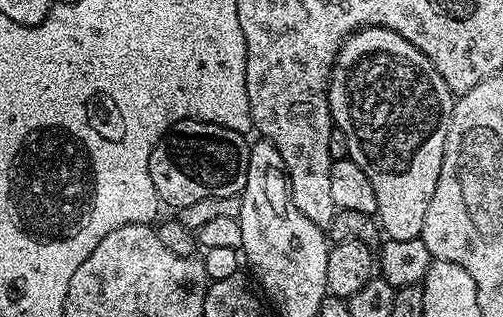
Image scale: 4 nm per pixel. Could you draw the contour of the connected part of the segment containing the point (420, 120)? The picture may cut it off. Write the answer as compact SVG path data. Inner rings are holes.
M359 28L344 41L342 49L338 51L338 56L334 59L334 68L330 71L330 86L326 89L326 93L334 126L344 130L344 138L348 138L349 159L354 160L356 166L360 166L360 170L364 170L364 174L368 174L368 178L372 182L372 190L376 190L376 206L378 207L376 219L381 231L391 240L421 237L424 214L428 210L428 202L432 202L432 193L436 190L436 182L440 178L440 162L444 162L444 142L448 138L448 122L452 118L454 109L455 97L448 90L444 78L440 78L436 66L432 66L432 62L428 62L428 58L424 54L420 54L420 50L416 50L416 46L412 46L412 42L400 38L400 34L387 28Z

